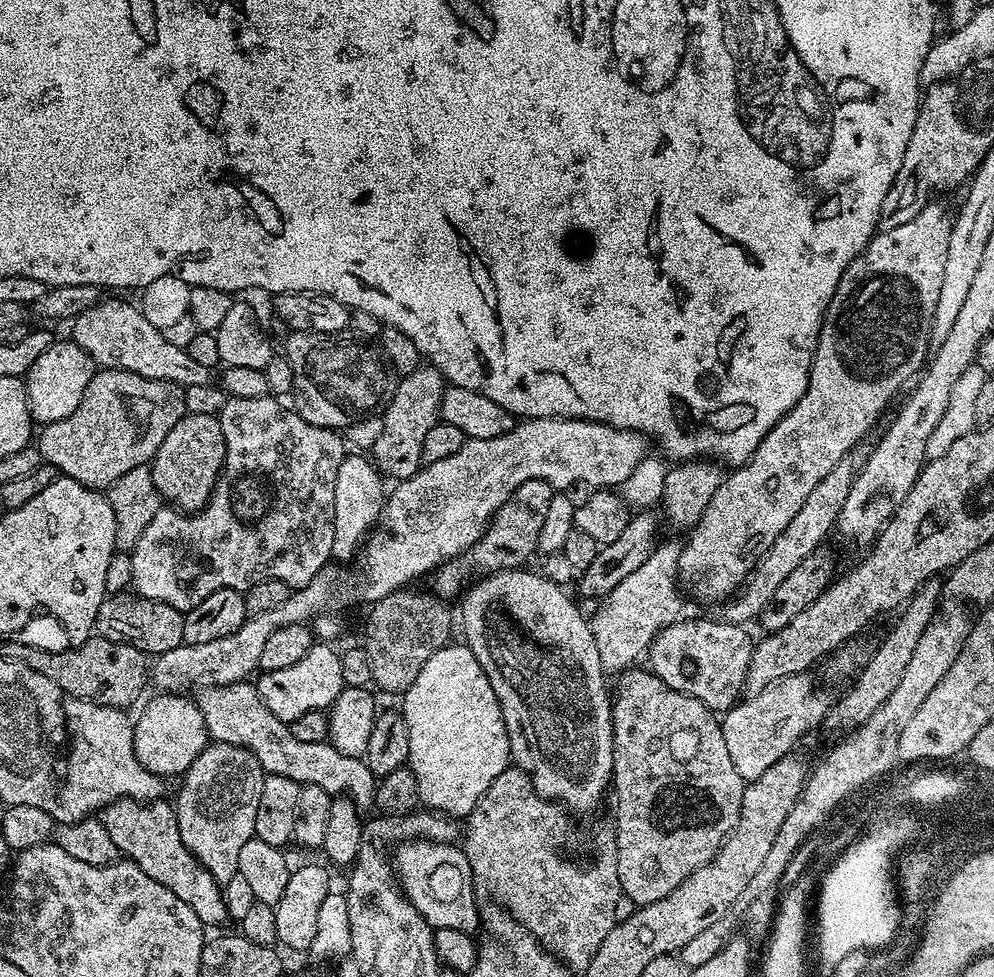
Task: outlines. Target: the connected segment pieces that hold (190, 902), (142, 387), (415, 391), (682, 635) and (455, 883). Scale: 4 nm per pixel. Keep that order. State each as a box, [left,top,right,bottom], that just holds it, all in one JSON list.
[[98,798,228,926],[34,368,185,490],[370,366,445,482],[646,618,754,714],[394,840,480,934]]

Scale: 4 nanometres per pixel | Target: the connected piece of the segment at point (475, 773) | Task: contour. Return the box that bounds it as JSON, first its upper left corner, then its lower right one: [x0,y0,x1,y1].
[402,642,510,818]

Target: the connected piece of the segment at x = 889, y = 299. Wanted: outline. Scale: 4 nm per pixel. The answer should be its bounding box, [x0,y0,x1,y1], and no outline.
[678,202,953,605]

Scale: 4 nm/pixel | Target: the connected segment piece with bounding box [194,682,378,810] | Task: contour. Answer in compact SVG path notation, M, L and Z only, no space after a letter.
M255 683L209 684L195 693L194 701L205 719L207 735L215 743L234 744L250 750L267 775L294 778L294 782L300 785L322 786L322 790L332 793L333 797L347 796L361 810L373 807L378 778L367 768L365 761L350 758L348 754L338 754L338 750L327 742L301 742L294 738L288 724L270 714L270 706L262 702Z

